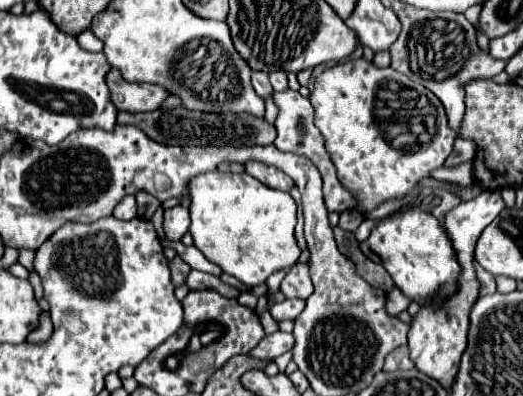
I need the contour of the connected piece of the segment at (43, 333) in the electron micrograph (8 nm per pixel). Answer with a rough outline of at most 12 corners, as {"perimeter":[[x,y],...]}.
{"perimeter":[[49,312],[39,314],[37,328],[27,342],[43,342],[51,336]]}

